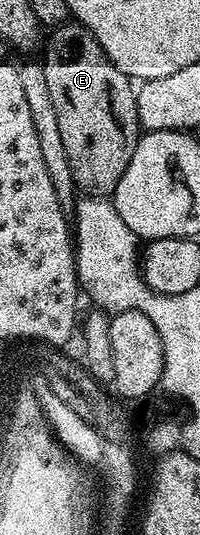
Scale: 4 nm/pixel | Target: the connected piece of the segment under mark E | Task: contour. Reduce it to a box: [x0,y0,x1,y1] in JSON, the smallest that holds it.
[41,22,141,198]

